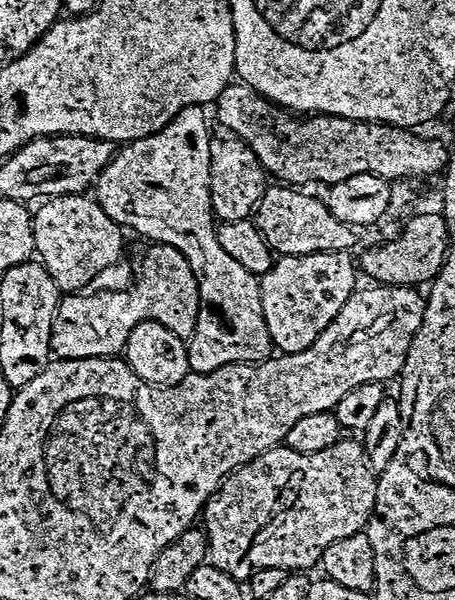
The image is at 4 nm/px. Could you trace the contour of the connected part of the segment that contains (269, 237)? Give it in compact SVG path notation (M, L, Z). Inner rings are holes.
M276 182L265 187L264 197L256 207L254 223L269 248L280 256L305 256L316 251L344 251L355 249L357 225L347 224L330 212L327 203L296 186Z

